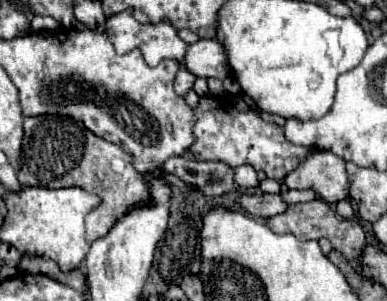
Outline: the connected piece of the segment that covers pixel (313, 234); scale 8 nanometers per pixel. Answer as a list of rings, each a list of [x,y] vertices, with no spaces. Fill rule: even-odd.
[[[320,198],[312,200],[312,202],[304,202],[304,204],[292,204],[286,208],[286,212],[276,214],[274,218],[266,220],[266,226],[270,226],[270,230],[274,230],[276,234],[284,234],[290,232],[294,234],[298,240],[306,242],[306,240],[320,240],[320,238],[328,238],[332,242],[332,246],[342,252],[348,260],[354,260],[362,254],[362,246],[364,246],[364,230],[358,222],[354,220],[344,220],[338,218],[336,212]],[[360,236],[360,240],[358,240]],[[358,242],[360,242],[360,252],[358,252]]]

